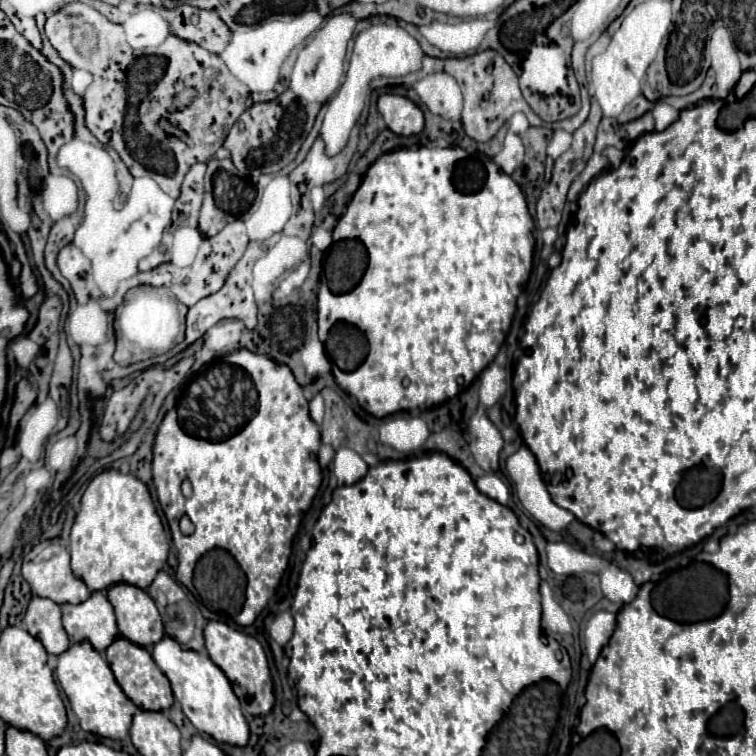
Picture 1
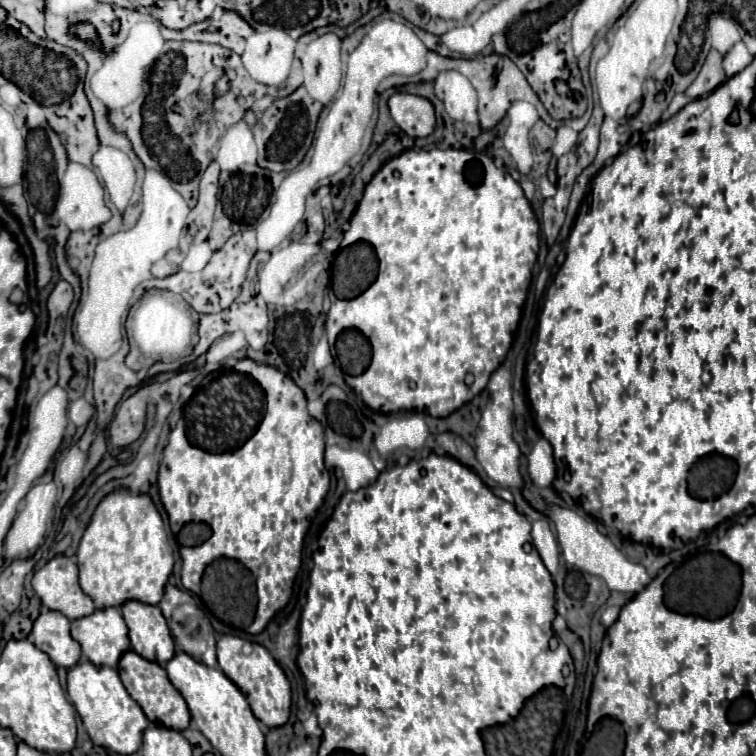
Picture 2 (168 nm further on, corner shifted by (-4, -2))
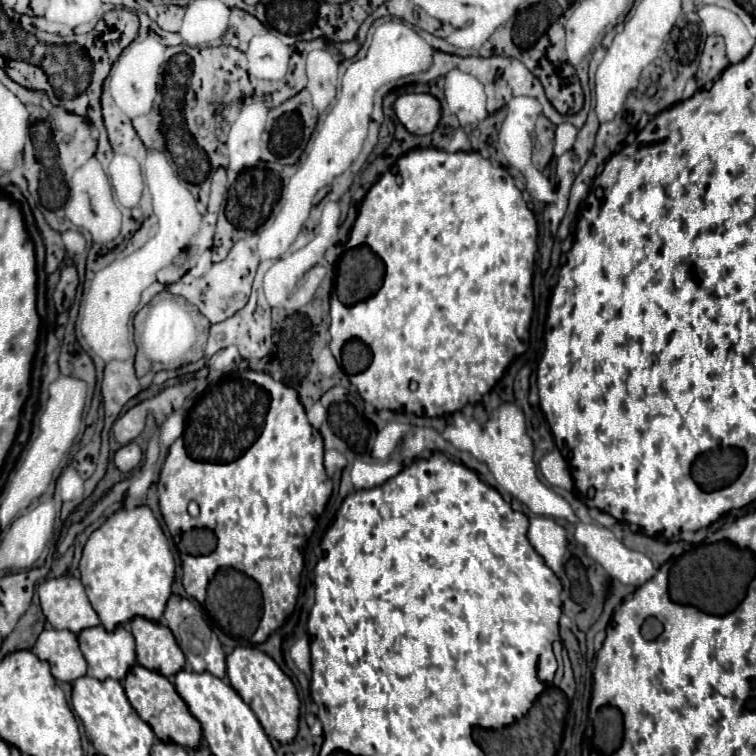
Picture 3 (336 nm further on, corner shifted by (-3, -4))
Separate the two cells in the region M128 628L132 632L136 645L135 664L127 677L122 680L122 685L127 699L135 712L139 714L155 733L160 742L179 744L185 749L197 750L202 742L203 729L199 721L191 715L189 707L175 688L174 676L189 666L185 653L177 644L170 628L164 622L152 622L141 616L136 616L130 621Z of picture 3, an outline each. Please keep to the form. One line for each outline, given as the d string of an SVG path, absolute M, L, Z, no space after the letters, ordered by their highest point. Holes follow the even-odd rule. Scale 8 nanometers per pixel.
M136 616L130 621L128 628L135 640L137 662L143 668L159 672L173 680L178 672L189 666L185 653L164 622L152 622Z
M135 664L129 670L127 677L122 680L122 685L131 706L140 718L151 726L158 741L167 744L179 744L190 752L199 748L200 742L202 742L203 729L200 722L191 715L183 698L179 696L173 680L167 679L159 672L153 672L153 670L143 668L140 664Z

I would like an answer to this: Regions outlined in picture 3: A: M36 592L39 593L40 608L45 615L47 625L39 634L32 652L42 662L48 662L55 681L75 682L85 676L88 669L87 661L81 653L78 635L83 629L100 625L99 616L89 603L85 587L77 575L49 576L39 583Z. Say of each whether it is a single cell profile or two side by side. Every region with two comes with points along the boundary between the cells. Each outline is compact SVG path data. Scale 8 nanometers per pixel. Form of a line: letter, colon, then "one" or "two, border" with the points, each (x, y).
A: two, border (47, 624), (56, 629), (69, 629), (77, 635)

